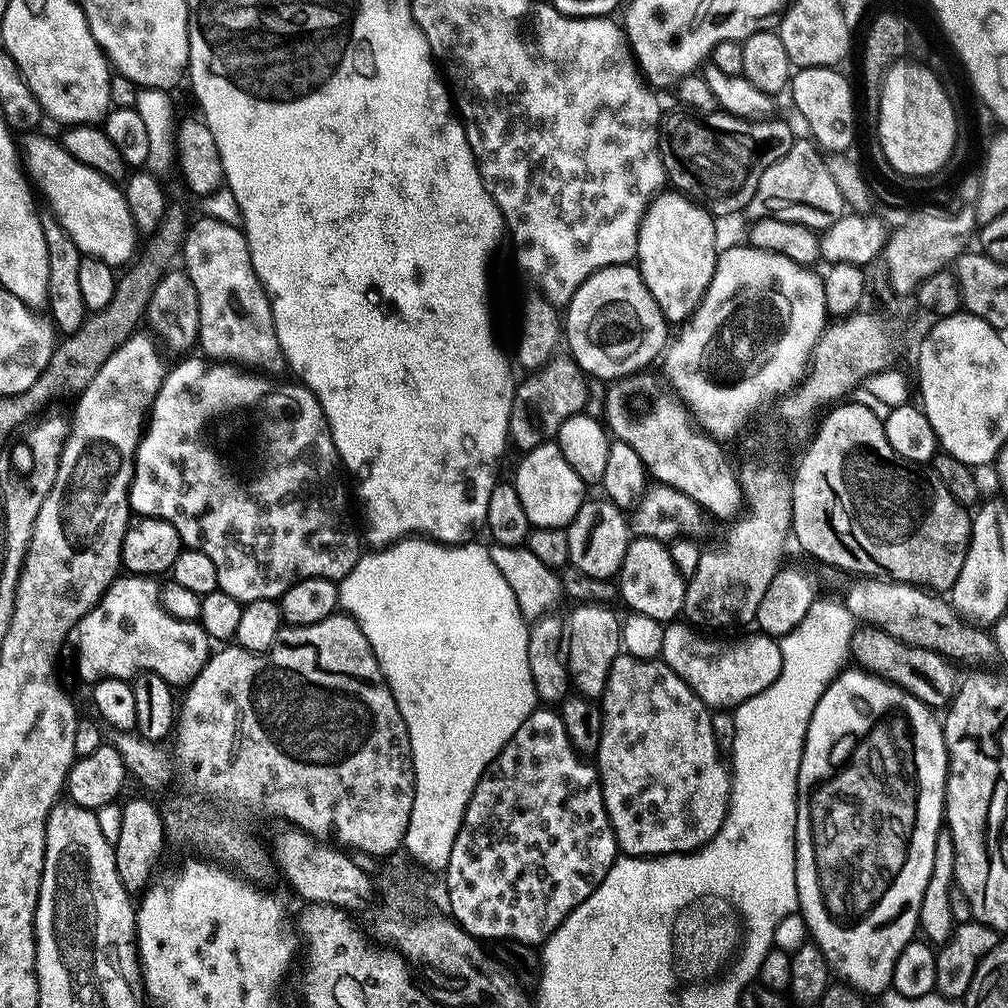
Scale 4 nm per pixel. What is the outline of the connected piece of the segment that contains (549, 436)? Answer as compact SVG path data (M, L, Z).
M557 354L542 367L529 371L524 381L516 384L516 397L512 400L512 413L508 435L520 450L536 448L551 441L566 418L579 416L588 400L589 377L568 354Z

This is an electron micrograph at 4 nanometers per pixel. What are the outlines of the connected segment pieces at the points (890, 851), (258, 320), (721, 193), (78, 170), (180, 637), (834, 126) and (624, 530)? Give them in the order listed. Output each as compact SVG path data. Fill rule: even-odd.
M845 670L833 680L822 694L806 730L804 753L796 779L796 902L799 915L804 915L805 926L812 931L811 939L820 948L831 971L865 997L876 998L891 989L894 962L898 962L898 954L902 954L904 947L918 932L922 894L926 894L926 882L930 882L934 846L945 819L944 787L948 781L948 751L944 745L941 721L932 717L935 716L933 709L911 696L905 688L891 684L881 676L863 670L855 671ZM812 888L817 888L820 896L812 896Z
M201 215L199 219L191 221L182 245L182 261L184 260L182 268L188 273L190 282L198 294L198 310L200 311L198 348L201 348L205 352L201 353L212 362L227 362L232 366L259 370L264 374L285 371L284 351L278 342L278 334L274 330L272 307L252 265L248 239L244 237L240 228L226 226L226 222L218 222L206 215Z
M720 110L711 113L705 119L708 120L705 124L700 121L703 119L699 115L684 115L688 116L665 115L660 121L660 157L664 163L665 177L670 181L671 187L697 202L702 202L703 207L707 208L713 217L743 213L758 188L762 174L782 159L794 143L791 126L784 120L744 119L727 115Z
M40 134L23 137L22 164L35 191L44 195L47 211L55 216L66 234L70 234L81 254L113 266L127 265L137 255L138 233L130 218L130 206L123 191L113 181L98 174L98 170L78 162L78 158L64 149L63 143L56 141L55 144L48 136L36 135Z
M120 574L96 604L72 627L70 644L76 647L76 672L87 682L128 680L141 673L160 675L171 686L187 686L206 666L214 651L199 623L179 620L160 604L155 579Z
M835 67L831 68L801 68L793 71L790 81L790 93L792 92L792 104L800 111L808 132L825 148L828 154L844 154L848 147L856 140L856 104L852 101L852 88L842 73L836 72Z
M607 498L599 499L585 499L584 505L566 529L570 542L570 564L581 576L612 580L620 571L622 558L626 558L630 520L617 504Z

